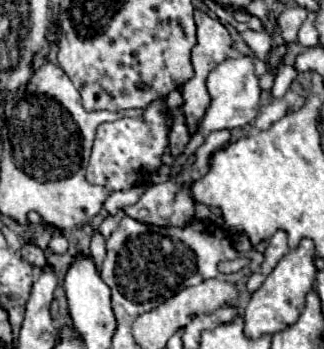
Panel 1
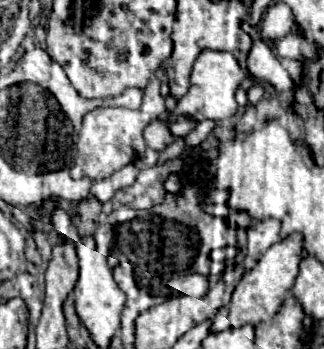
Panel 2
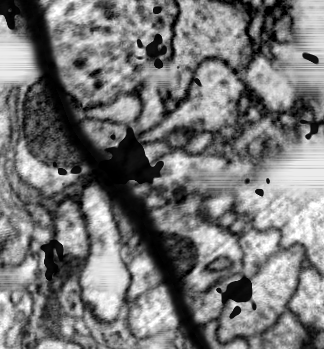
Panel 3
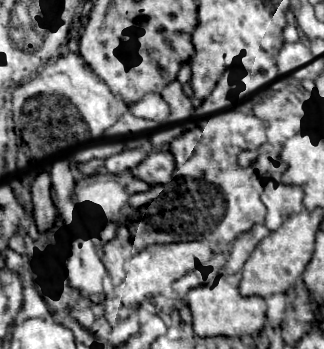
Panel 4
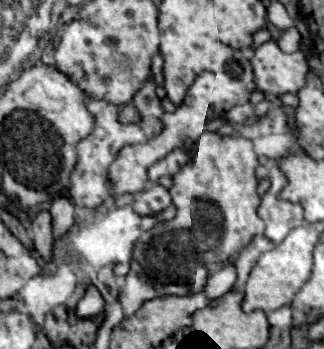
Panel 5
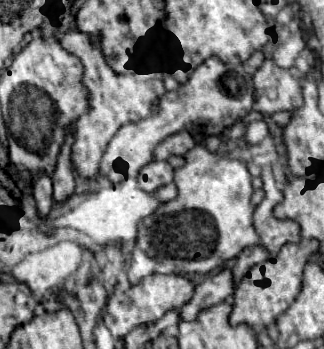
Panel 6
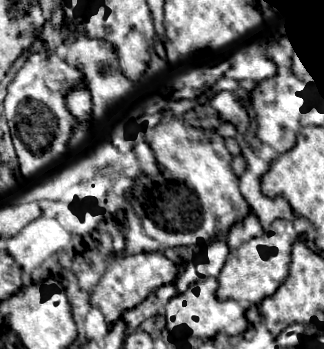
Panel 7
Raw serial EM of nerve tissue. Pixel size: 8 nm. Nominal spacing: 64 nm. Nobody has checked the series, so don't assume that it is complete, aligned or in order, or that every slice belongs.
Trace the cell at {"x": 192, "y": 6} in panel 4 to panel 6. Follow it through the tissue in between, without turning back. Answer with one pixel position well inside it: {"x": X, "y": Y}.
{"x": 122, "y": 16}

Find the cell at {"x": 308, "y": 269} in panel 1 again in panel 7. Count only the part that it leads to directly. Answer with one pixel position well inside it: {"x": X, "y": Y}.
{"x": 254, "y": 271}

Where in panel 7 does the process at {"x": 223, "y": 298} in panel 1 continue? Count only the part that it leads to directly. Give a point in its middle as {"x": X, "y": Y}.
{"x": 132, "y": 280}

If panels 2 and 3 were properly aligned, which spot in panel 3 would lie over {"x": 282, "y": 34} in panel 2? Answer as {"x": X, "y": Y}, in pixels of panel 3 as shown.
{"x": 284, "y": 45}

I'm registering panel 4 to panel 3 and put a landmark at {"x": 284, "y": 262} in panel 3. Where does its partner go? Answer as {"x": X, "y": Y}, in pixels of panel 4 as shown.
{"x": 304, "y": 223}

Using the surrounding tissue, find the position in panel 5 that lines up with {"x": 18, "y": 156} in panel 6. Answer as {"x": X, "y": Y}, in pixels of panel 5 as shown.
{"x": 15, "y": 182}

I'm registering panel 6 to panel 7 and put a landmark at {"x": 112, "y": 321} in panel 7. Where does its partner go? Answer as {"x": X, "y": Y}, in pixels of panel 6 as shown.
{"x": 119, "y": 335}

